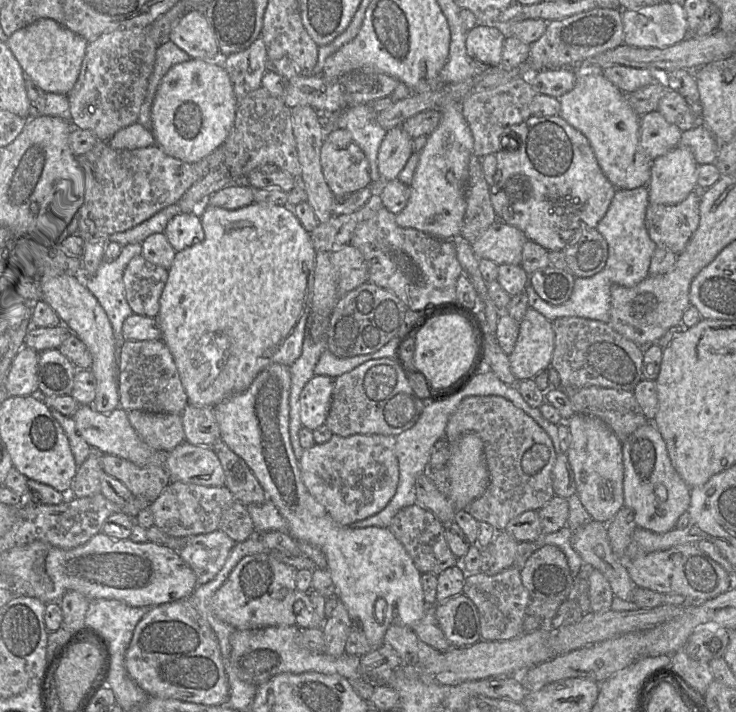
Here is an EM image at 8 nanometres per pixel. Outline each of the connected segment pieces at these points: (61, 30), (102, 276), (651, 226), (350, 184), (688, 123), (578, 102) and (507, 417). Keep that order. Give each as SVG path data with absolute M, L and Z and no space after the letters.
M41 18L8 37L7 45L19 62L24 75L30 77L44 92L67 95L74 87L84 59L88 41L51 18Z
M142 243L127 244L115 260L103 261L94 275L81 273L85 286L104 309L115 339L122 336L123 322L133 314L125 296L123 273L130 260L141 252Z
M692 191L676 205L649 203L645 226L657 246L666 246L676 255L681 254L700 221L700 196Z
M324 140L320 161L325 181L335 196L346 196L372 185L368 159L354 142L347 148L338 148Z
M672 89L660 98L657 111L682 132L703 125L702 114L701 117L695 116L686 100Z
M602 72L578 75L574 88L561 96L559 102L559 116L588 139L602 172L616 189L632 190L649 184L652 159L645 153L639 142L641 116L629 106L625 94L607 80Z
M495 395L464 398L448 420L445 438L450 444L454 444L465 434L475 434L483 441L490 476L485 492L464 509L478 522L486 522L500 532L505 530L513 518L528 510L538 511L554 497L552 471L557 454L552 440L534 419L511 401Z

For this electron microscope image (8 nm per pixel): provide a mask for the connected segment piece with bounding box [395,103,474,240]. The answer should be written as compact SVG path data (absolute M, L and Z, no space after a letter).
M449 103L440 111L441 121L420 152L419 163L409 186L408 203L395 216L395 222L402 228L413 228L438 239L462 239L460 233L466 210L464 184L474 140L463 116L461 103Z

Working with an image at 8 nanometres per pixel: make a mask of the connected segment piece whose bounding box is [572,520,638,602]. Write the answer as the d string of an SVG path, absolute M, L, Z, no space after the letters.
M592 520L574 530L572 545L584 563L604 575L614 596L632 602L633 591L638 586L629 576L626 564L614 555L607 536L607 524Z

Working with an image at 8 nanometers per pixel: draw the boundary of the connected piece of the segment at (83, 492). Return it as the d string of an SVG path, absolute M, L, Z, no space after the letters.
M93 450L87 459L77 468L69 496L84 498L101 494L100 481L106 474L100 465L101 453Z

